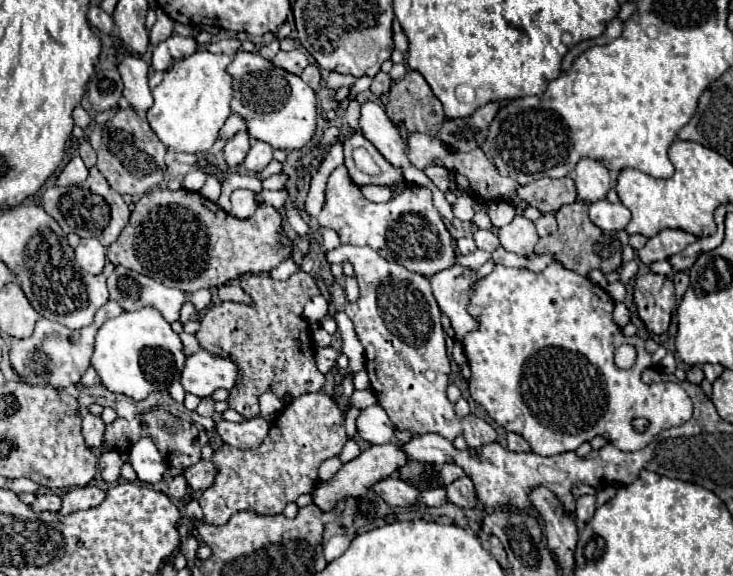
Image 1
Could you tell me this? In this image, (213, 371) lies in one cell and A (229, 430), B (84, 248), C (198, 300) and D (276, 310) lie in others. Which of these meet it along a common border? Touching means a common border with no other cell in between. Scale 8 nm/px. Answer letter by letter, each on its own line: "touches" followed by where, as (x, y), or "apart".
A: apart
B: apart
C: apart
D: touches (236, 370)

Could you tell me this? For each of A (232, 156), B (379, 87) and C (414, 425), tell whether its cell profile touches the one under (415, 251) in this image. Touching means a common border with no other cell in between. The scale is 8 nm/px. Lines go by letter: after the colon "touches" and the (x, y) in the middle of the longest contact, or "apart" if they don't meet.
A: apart
B: apart
C: touches (386, 259)

